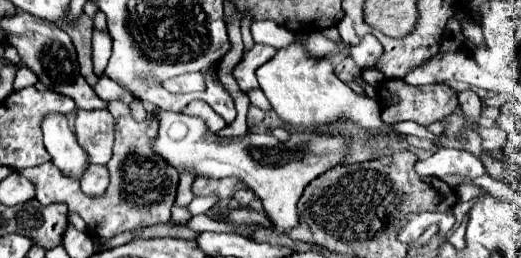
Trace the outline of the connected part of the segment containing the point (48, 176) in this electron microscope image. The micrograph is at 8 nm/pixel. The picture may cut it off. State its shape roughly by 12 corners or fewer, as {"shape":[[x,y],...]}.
{"shape":[[109,102],[115,148],[105,194],[53,162],[21,170],[43,206],[65,202],[95,238],[167,222],[179,172]]}

